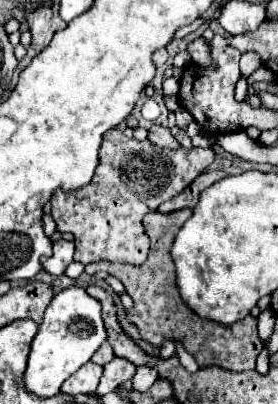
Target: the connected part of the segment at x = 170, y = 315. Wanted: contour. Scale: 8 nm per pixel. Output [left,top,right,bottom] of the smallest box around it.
[84,210,262,370]

